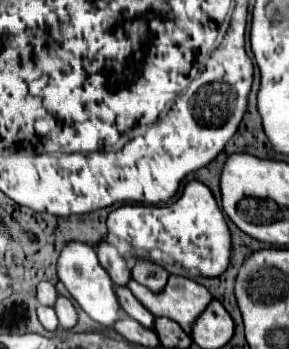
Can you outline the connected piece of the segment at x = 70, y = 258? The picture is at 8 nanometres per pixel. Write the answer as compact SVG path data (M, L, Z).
M69 242L57 262L57 274L61 278L61 282L65 284L65 288L69 290L69 294L77 300L77 304L99 324L113 328L115 322L121 318L121 306L115 294L115 284L111 282L107 270L99 264L97 254L91 246L81 244L81 242Z

